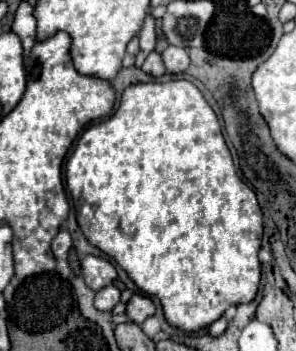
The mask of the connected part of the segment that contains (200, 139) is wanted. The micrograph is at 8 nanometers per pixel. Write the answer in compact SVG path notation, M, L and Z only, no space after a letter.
M171 80L165 84L145 82L145 84L129 86L123 92L121 104L115 110L115 114L103 122L89 126L81 134L71 158L67 160L65 178L67 178L67 190L70 192L74 208L77 210L77 224L83 230L85 238L93 246L103 250L107 256L111 256L127 272L127 276L137 284L137 288L141 292L145 292L147 296L157 298L161 302L163 316L173 328L179 328L183 332L197 332L201 328L209 328L217 318L221 318L225 314L225 310L229 306L253 302L253 298L257 296L259 282L261 282L261 264L259 264L257 252L259 252L261 234L263 234L263 218L259 212L257 196L237 176L231 152L221 134L221 124L217 120L217 114L207 104L207 100L199 92L199 88L195 84L191 84L189 80Z

